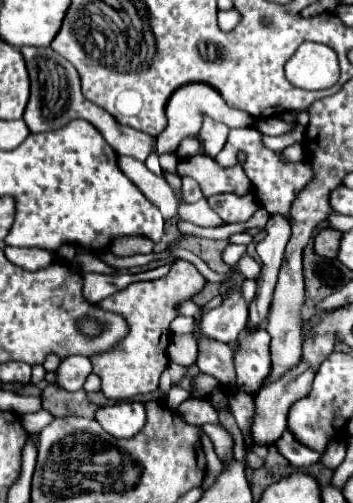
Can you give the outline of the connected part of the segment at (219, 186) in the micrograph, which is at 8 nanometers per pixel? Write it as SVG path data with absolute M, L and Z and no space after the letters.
M239 153L239 164L225 168L217 164L207 154L197 154L191 158L181 158L177 164L177 174L193 178L203 196L213 196L221 192L233 192L233 194L247 194L251 192L251 182L245 176L241 164L245 160L245 154Z

